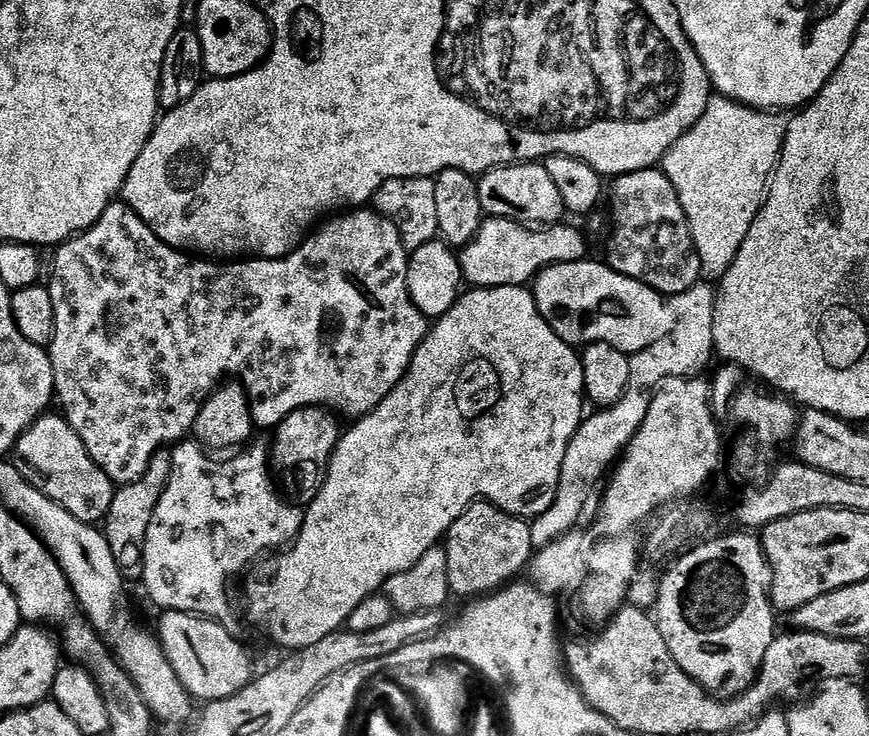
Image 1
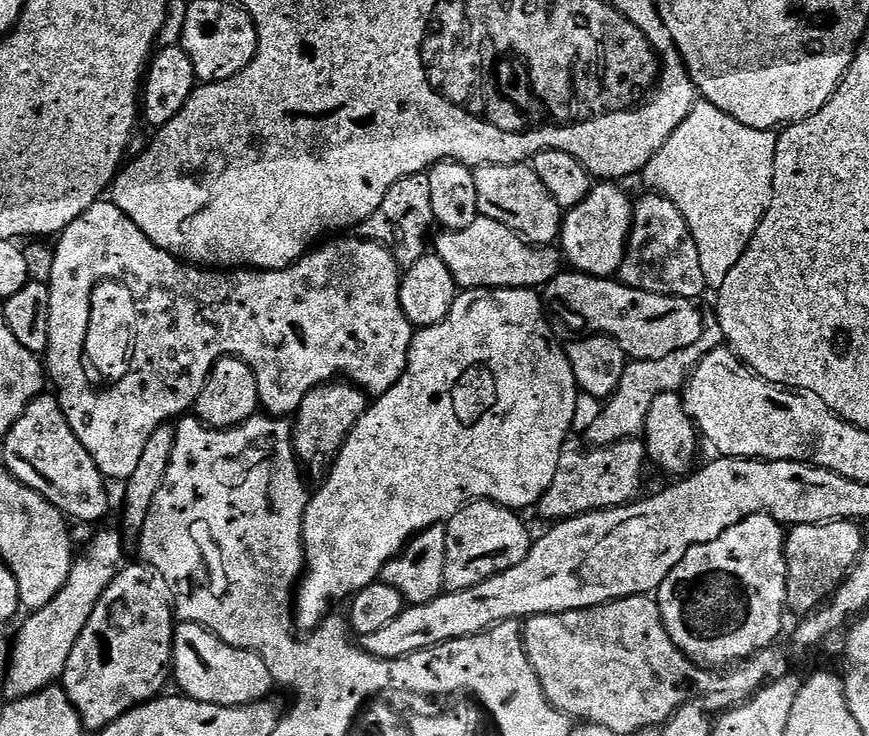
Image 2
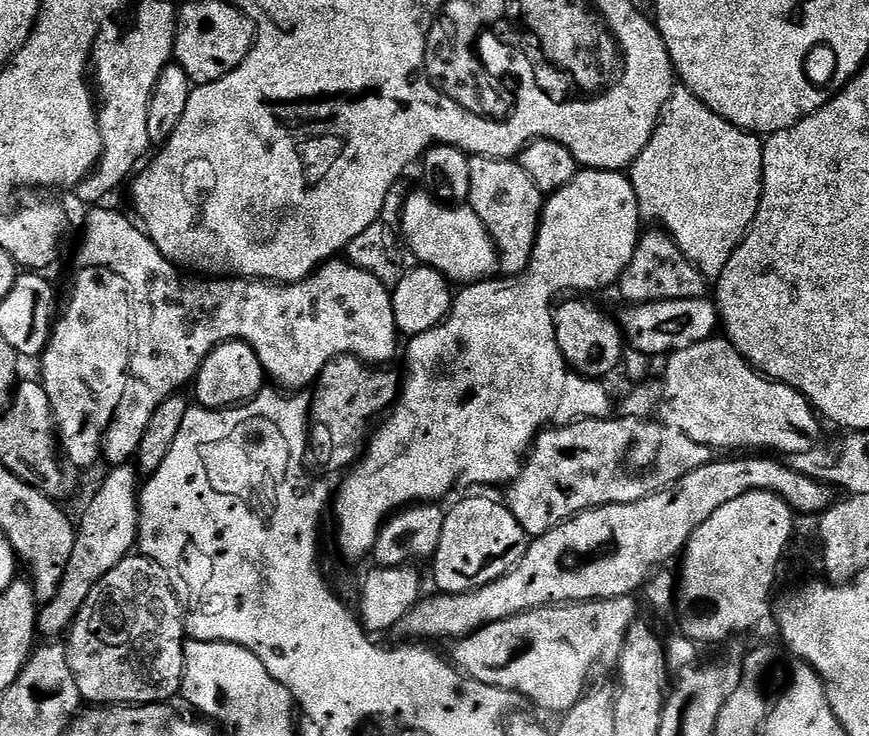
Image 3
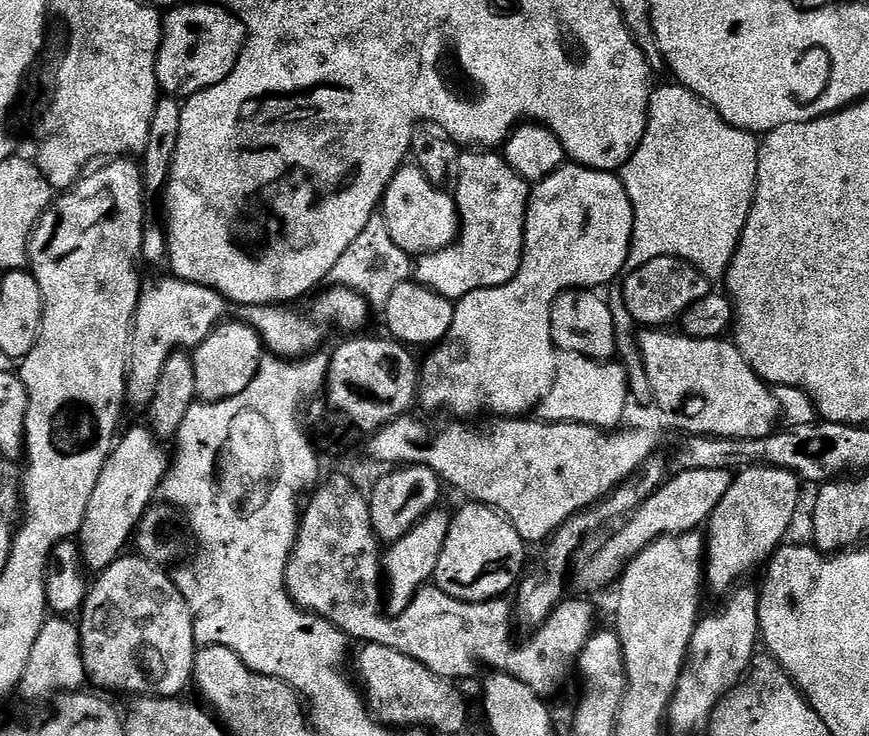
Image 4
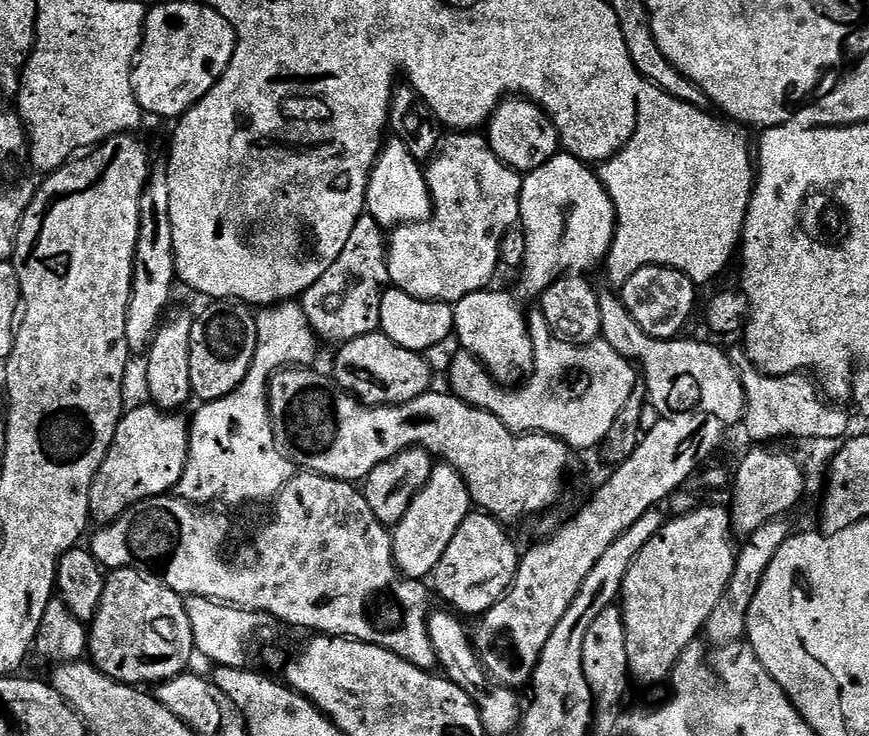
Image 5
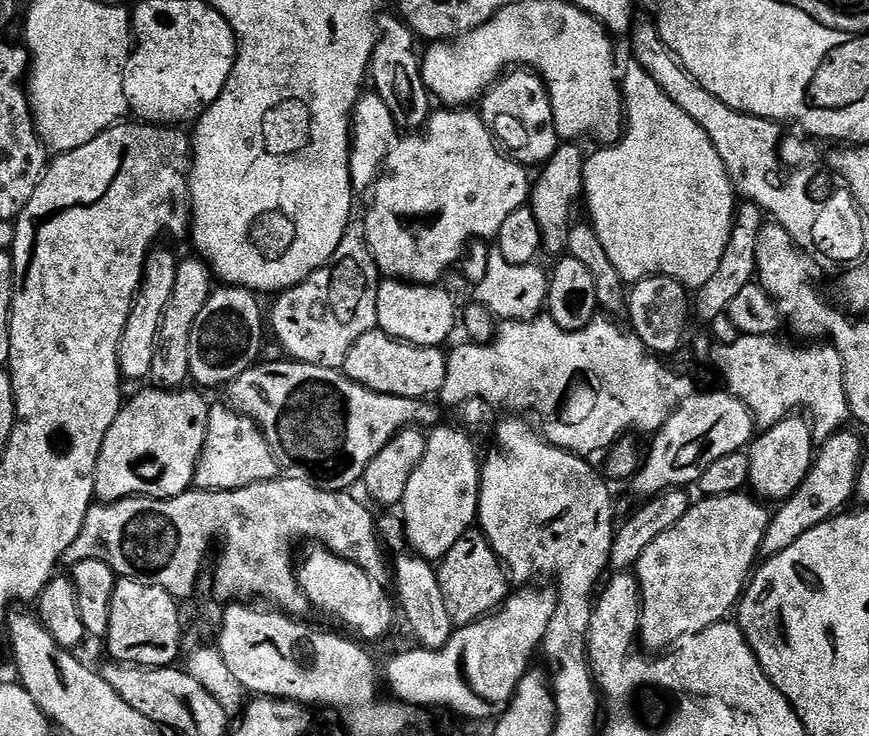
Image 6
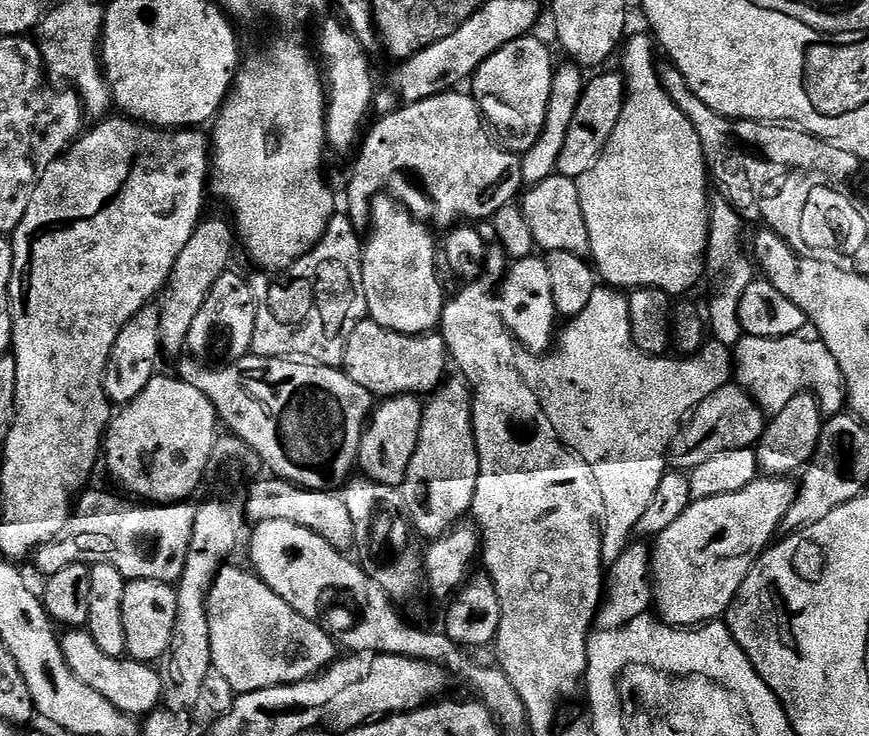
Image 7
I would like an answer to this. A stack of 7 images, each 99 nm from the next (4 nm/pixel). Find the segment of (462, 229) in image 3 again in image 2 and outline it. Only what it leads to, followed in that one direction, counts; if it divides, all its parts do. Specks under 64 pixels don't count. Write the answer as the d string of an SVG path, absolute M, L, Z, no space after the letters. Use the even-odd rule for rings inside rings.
M477 216L466 230L439 233L434 255L446 262L446 270L454 278L457 289L469 288L530 288L543 289L562 271L561 253L552 246L537 246L512 232L494 218Z

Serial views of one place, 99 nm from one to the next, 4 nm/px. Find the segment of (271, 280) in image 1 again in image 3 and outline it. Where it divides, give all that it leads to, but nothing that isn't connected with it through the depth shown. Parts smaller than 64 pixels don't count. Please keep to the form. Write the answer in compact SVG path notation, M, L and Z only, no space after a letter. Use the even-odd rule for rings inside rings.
M96 206L89 211L92 213L89 214L88 221L84 224L84 237L80 240L81 261L79 263L85 268L108 268L114 274L121 276L128 284L129 292L132 293L132 299L135 304L134 312L138 317L138 323L134 328L135 339L132 341L132 363L130 365L126 394L122 394L122 402L118 402L114 418L110 422L108 429L104 431L102 456L105 461L109 460L109 465L124 466L135 457L138 446L142 442L142 434L146 434L146 426L150 426L150 418L154 418L154 410L158 410L158 406L166 398L175 396L181 390L184 390L187 384L189 387L195 381L202 362L206 362L208 355L220 344L225 344L231 340L246 342L254 350L254 354L258 354L258 362L262 362L265 377L271 383L272 380L276 383L273 385L279 386L284 390L304 390L304 387L307 389L309 386L315 385L317 378L320 376L320 371L329 362L336 360L340 356L356 356L358 359L364 360L373 366L387 365L389 363L387 360L395 358L398 329L396 327L396 319L394 318L394 306L392 305L392 294L389 285L384 284L383 281L374 274L367 272L366 269L349 263L347 259L333 258L327 260L315 272L312 272L307 278L298 281L296 284L269 284L267 280L246 280L243 278L197 278L195 275L181 270L171 260L165 258L158 250L158 246L154 246L154 242L150 239L148 233L144 231L143 227L137 226L134 223L131 215L129 215L130 217L123 216L122 213L115 212L114 209L106 207L108 206Z

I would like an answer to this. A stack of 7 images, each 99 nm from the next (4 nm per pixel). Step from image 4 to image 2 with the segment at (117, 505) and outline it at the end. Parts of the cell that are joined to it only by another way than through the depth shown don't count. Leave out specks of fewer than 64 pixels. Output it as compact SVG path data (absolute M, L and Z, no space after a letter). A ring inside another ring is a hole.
M102 529L85 546L84 557L81 560L80 557L73 559L72 569L55 598L47 600L31 614L23 617L24 625L21 626L16 641L11 641L10 655L6 661L8 681L4 684L4 692L8 698L32 696L43 688L55 685L63 677L66 658L78 634L86 626L104 587L112 582L121 567L120 558L124 550L120 542L121 533L117 532Z

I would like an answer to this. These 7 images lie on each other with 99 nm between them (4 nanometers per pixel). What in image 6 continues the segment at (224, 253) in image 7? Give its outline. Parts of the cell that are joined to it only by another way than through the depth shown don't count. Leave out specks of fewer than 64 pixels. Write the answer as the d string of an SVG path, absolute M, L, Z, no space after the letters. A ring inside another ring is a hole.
M199 258L181 259L174 274L174 291L170 293L170 302L162 314L162 322L156 339L154 362L152 363L151 383L165 390L180 390L190 380L190 330L194 330L194 318L202 311L202 306L214 291L212 269Z

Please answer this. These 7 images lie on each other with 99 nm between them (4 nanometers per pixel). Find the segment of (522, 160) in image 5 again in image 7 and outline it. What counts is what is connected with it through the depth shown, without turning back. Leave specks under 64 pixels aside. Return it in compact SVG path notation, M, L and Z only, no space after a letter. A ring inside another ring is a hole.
M536 34L522 36L502 46L490 54L482 66L478 66L470 81L471 95L485 121L497 133L505 132L512 139L506 144L507 151L517 154L529 152L543 134L544 125L548 123L553 75L552 52Z

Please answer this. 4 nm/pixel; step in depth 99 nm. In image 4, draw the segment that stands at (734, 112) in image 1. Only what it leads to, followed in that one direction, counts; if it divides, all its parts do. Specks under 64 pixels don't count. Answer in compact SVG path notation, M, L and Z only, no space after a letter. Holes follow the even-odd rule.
M671 82L653 87L652 97L648 103L648 125L644 131L642 142L634 150L632 157L625 162L622 169L624 189L634 206L634 234L632 245L628 255L628 268L641 268L646 266L654 258L663 256L676 256L679 260L687 260L694 265L709 282L725 279L730 262L736 253L736 247L740 245L740 236L744 233L744 227L748 221L748 215L752 209L752 199L756 197L756 179L758 178L758 158L760 157L760 140L753 133L744 132L740 128L730 126L720 117L711 106L695 96L689 88L685 88L679 82Z

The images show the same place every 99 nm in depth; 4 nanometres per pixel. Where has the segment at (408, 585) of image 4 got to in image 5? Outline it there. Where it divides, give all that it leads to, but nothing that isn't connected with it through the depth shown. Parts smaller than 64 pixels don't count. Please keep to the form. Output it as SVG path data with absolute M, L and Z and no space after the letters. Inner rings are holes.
M440 462L433 467L426 486L410 502L410 510L391 529L392 553L401 576L409 580L424 580L435 572L446 546L450 546L458 526L473 511L474 505L468 484L450 465Z

